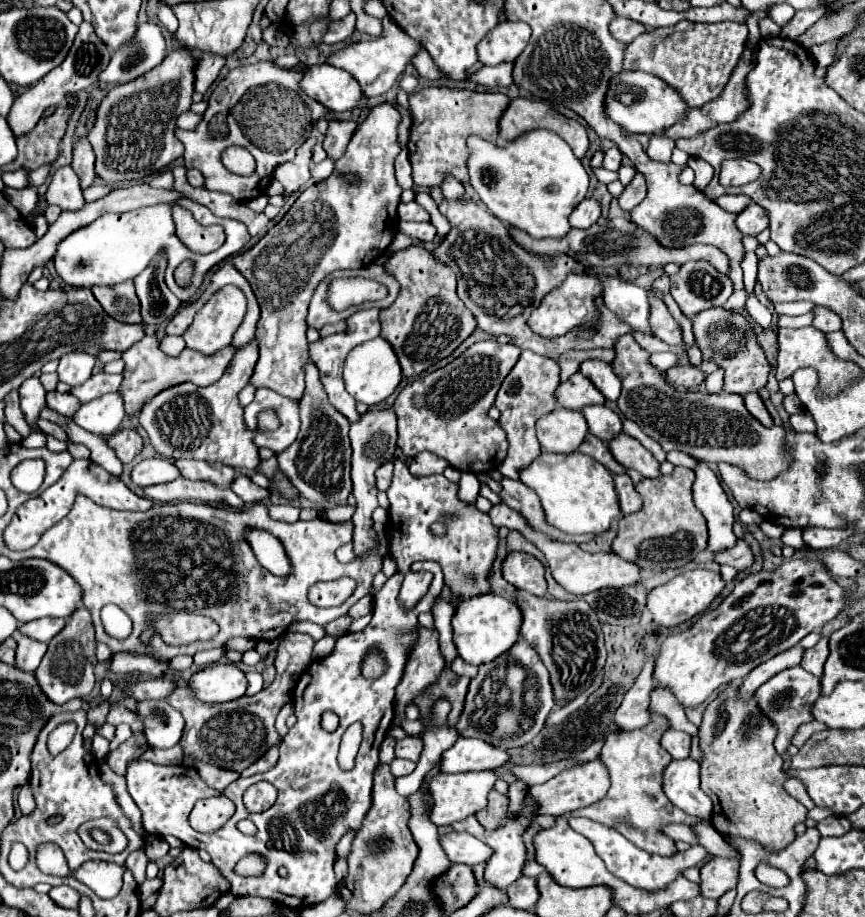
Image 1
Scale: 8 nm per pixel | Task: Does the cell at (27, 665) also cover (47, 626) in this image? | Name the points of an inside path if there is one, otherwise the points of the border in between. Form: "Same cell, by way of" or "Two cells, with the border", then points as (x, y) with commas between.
Two cells, with the border (19, 628), (20, 631), (22, 633), (25, 633), (28, 637), (31, 637), (36, 641), (41, 641), (47, 644)

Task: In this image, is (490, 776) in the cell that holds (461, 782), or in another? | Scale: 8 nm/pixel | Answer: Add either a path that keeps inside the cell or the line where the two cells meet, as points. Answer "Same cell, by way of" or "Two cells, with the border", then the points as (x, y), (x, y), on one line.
Same cell, by way of (476, 782)

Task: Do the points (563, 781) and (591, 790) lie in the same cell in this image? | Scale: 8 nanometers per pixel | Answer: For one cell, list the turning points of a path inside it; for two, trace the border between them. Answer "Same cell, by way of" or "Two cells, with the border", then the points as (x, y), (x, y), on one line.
Same cell, by way of (578, 787)

